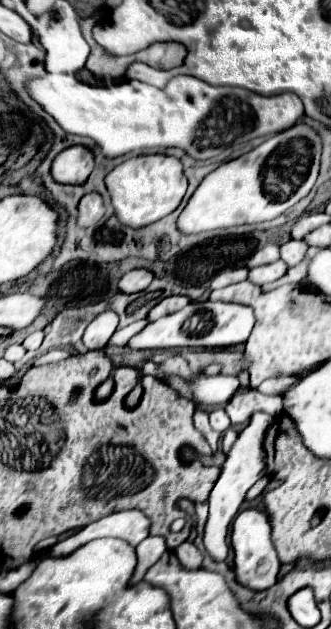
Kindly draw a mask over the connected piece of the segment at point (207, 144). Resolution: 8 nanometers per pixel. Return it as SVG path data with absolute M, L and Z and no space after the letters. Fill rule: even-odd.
M45 74L39 78L25 80L29 96L49 114L55 122L69 134L87 136L97 142L101 152L107 158L123 156L143 148L181 148L195 160L207 160L219 156L229 146L245 144L259 136L271 136L299 122L303 116L303 102L293 92L283 92L277 96L259 96L245 88L231 86L211 86L193 76L175 76L167 82L165 88L155 88L137 80L123 80L111 86L87 86L75 76L67 74Z

